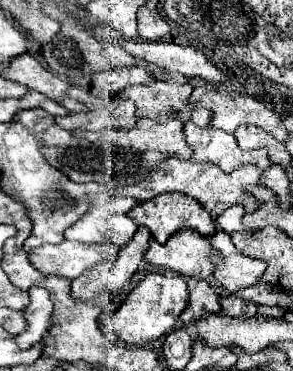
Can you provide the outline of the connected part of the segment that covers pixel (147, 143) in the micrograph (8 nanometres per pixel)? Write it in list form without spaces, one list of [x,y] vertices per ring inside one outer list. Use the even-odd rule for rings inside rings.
[[[170,117],[166,123],[138,119],[132,129],[112,129],[112,145],[136,151],[160,151],[164,155],[190,159],[190,147],[182,137],[182,121]]]

